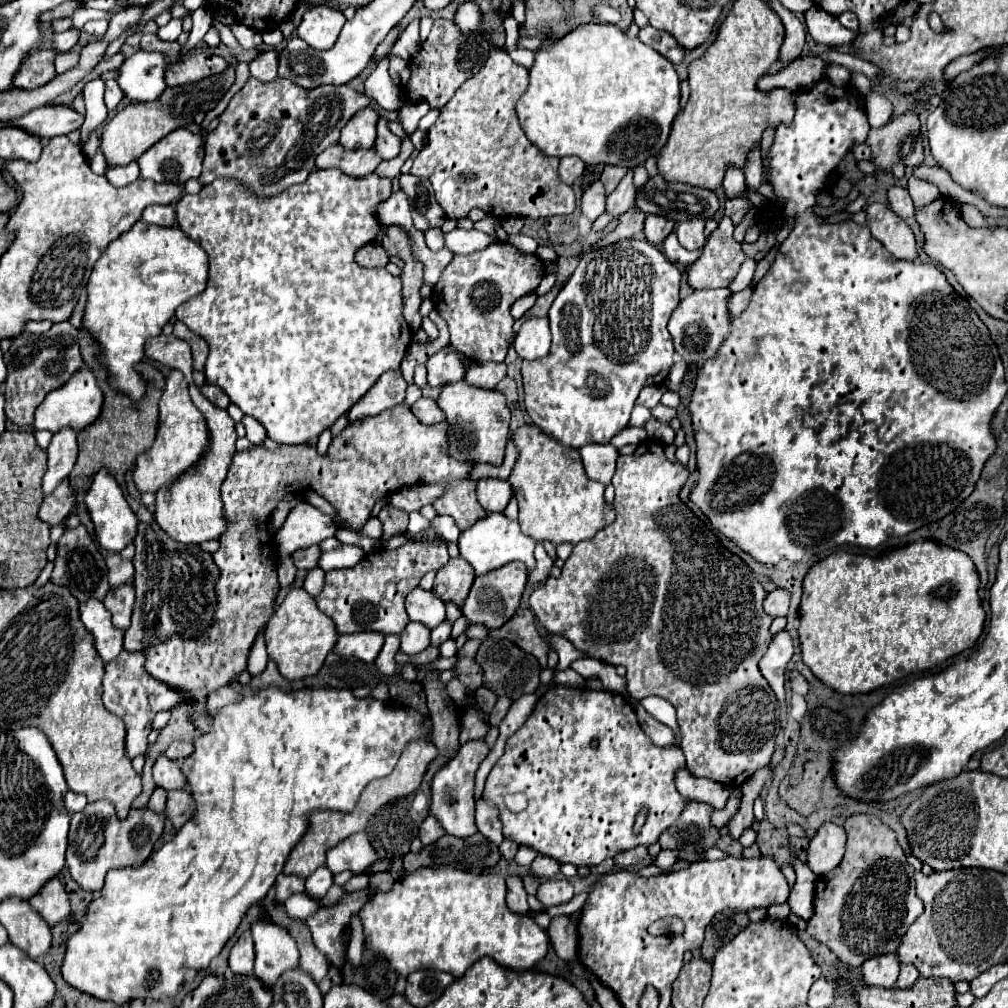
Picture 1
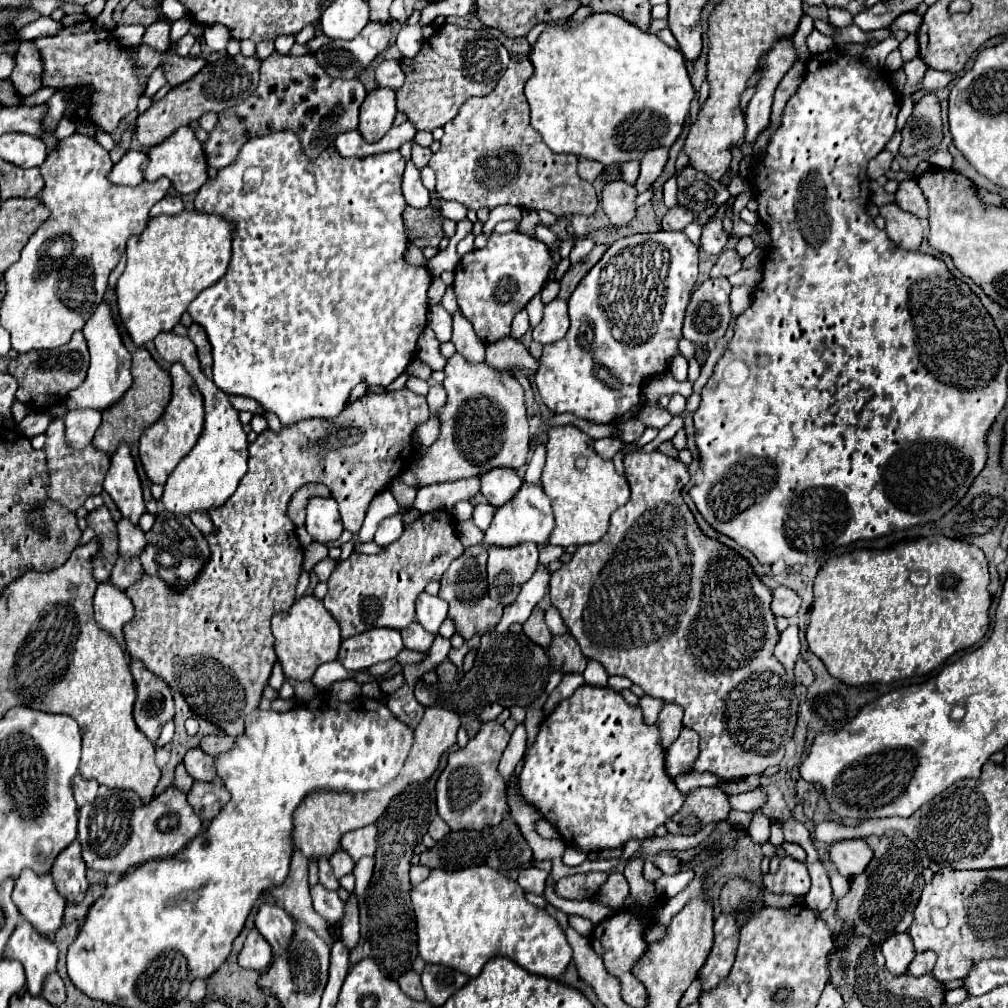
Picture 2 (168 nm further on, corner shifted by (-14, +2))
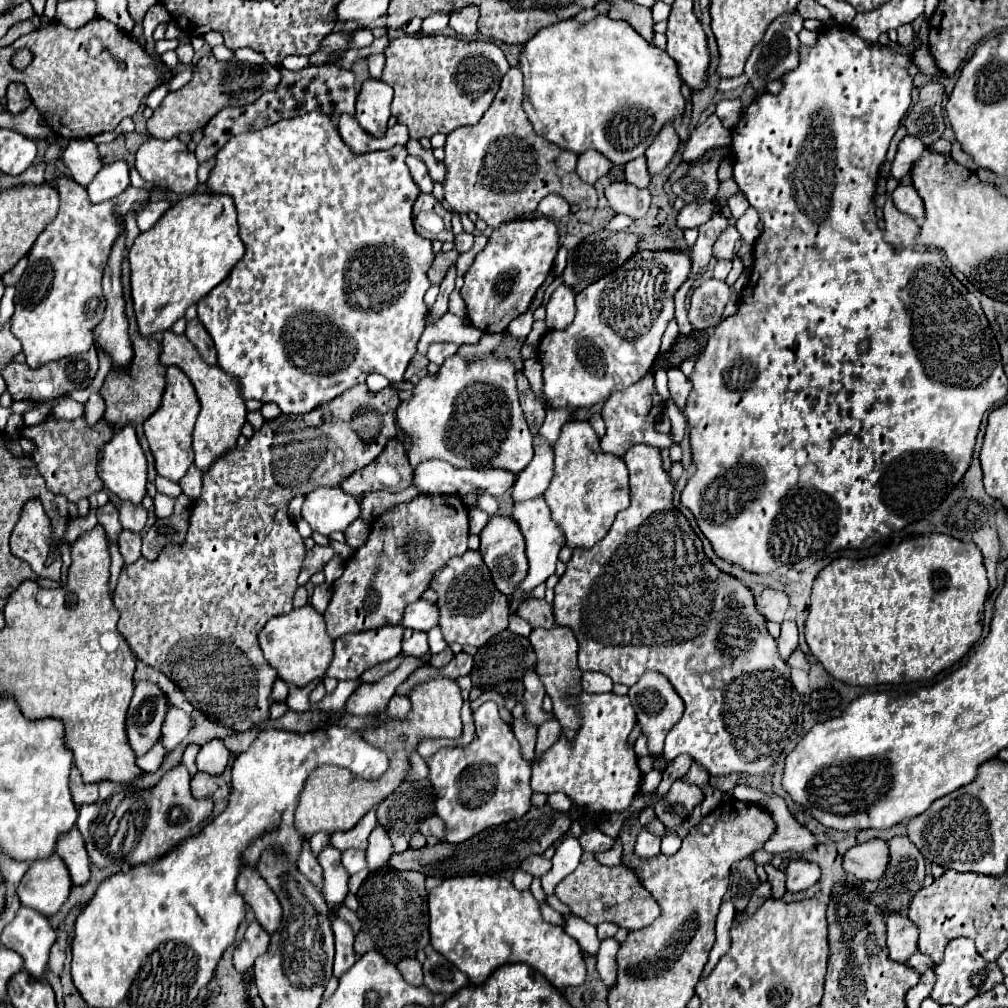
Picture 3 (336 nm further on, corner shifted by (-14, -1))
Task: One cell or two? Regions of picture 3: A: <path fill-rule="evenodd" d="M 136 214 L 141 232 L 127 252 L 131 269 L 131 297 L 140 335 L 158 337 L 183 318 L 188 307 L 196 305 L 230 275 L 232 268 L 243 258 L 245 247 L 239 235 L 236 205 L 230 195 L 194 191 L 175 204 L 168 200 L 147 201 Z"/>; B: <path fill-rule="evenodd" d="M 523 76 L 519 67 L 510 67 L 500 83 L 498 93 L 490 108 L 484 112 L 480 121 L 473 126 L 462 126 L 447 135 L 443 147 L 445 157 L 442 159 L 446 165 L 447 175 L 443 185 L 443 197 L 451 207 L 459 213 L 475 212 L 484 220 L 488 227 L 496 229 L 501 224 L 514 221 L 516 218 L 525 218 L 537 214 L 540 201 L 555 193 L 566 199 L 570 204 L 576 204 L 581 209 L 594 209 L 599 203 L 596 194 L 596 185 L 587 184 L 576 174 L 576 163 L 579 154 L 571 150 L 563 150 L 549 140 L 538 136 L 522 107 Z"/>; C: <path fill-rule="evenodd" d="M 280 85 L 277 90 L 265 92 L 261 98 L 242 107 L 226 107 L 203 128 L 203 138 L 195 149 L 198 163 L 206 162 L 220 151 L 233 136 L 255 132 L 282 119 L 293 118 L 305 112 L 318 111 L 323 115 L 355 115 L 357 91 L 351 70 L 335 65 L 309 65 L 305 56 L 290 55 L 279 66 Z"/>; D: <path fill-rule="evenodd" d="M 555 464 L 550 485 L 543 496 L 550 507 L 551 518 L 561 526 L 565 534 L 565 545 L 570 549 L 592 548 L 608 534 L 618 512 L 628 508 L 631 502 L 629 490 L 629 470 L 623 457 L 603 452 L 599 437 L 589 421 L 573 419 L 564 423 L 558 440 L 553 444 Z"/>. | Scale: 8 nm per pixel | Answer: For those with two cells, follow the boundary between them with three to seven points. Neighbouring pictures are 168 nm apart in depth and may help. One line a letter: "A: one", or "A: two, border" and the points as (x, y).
A: two, border (171, 204), (148, 229), (141, 232)
B: one
C: two, border (309, 65), (297, 71), (280, 66)
D: one

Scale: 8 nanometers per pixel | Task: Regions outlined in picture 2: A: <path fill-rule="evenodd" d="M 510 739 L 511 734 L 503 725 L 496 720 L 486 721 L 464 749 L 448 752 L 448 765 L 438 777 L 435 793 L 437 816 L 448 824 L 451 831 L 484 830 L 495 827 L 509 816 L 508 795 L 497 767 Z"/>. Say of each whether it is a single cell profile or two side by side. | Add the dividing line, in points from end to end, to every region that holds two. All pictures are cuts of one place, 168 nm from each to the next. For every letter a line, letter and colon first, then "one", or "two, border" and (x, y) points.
A: one

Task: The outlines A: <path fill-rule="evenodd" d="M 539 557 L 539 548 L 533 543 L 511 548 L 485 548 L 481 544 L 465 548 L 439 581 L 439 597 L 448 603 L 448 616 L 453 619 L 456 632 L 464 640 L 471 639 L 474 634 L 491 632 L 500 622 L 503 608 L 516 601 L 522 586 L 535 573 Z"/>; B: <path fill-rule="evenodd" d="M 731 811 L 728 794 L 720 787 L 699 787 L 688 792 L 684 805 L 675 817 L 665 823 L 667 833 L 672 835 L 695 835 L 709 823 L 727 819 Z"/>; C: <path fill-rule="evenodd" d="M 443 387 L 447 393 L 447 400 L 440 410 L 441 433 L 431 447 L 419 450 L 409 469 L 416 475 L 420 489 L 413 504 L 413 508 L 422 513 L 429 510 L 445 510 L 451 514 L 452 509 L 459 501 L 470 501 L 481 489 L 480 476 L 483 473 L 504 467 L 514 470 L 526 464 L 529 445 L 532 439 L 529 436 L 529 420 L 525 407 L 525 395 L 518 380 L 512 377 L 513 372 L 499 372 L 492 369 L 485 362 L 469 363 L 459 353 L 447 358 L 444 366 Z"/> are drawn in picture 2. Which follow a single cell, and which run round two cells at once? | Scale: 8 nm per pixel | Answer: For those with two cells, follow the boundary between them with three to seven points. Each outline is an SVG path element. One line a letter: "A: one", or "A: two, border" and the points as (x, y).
A: two, border (487, 548), (487, 592), (503, 607)
B: one
C: two, border (479, 476), (474, 475), (450, 481), (431, 482), (420, 486)

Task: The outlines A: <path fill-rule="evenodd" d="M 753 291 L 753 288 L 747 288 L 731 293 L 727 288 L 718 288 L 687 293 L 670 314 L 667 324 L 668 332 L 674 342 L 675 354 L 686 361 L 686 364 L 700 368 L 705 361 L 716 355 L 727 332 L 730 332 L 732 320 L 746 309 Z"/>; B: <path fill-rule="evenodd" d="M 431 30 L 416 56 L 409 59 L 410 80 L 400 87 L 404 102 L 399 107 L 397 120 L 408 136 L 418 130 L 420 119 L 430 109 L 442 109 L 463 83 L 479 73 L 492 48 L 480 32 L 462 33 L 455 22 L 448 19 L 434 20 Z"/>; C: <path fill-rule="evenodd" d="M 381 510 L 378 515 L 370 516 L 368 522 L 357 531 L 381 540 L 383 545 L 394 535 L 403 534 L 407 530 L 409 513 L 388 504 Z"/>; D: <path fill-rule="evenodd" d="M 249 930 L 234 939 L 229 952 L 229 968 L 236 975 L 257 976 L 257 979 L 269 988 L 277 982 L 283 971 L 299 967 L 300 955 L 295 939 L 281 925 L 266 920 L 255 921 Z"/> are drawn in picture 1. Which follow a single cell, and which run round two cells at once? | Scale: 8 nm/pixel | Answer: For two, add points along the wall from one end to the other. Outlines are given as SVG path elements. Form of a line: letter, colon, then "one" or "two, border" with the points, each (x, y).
A: two, border (731, 293), (727, 302), (727, 311), (731, 320)
B: two, border (404, 101), (407, 99), (420, 99), (430, 108)
C: two, border (376, 515), (382, 528), (381, 539)
D: two, border (249, 929), (254, 950), (254, 974)

